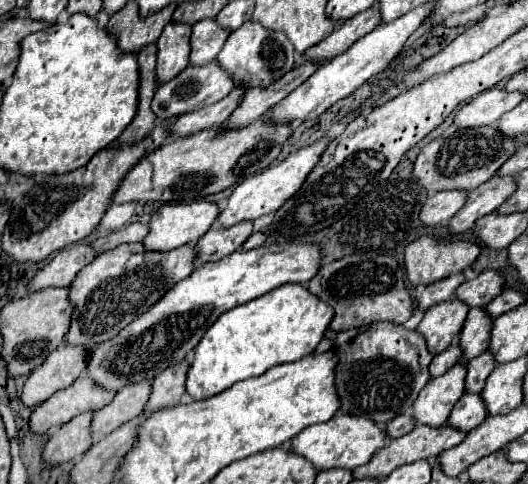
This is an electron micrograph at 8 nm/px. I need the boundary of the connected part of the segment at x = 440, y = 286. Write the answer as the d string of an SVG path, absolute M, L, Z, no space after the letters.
M457 272L457 274L451 274L435 284L429 284L423 292L421 292L421 298L417 300L417 308L419 310L427 310L431 308L433 304L437 302L445 302L445 300L451 300L457 286L465 282L465 274L463 272Z

